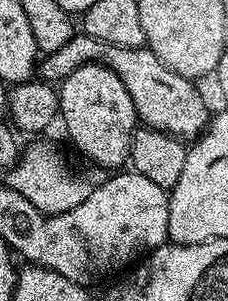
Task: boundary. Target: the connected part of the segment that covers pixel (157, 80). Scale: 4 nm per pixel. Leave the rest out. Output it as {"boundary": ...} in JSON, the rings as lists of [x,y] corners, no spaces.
{"boundary":[[[76,34],[69,38],[69,42],[65,42],[65,46],[61,46],[61,50],[48,52],[38,61],[38,79],[58,85],[69,74],[73,74],[73,70],[77,70],[81,62],[98,62],[113,70],[113,74],[117,74],[117,78],[125,82],[125,90],[129,90],[129,98],[133,98],[136,117],[146,127],[180,138],[198,137],[206,128],[209,104],[203,99],[200,89],[181,74],[173,74],[173,70],[165,67],[157,54],[153,54],[146,46],[122,48],[109,42],[94,40],[92,36]]]}

